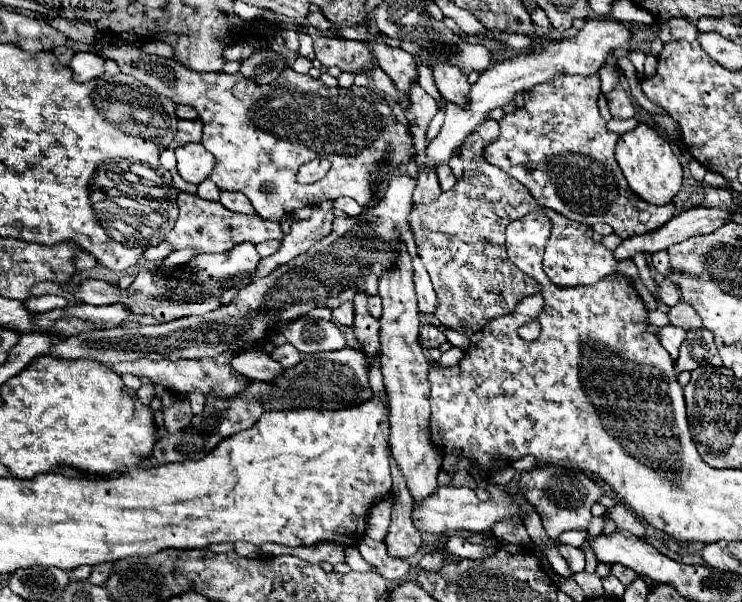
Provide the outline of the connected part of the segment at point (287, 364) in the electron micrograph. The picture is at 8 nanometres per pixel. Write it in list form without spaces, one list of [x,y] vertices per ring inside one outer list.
[[[282,344],[274,350],[272,358],[276,358],[276,362],[280,362],[284,368],[292,368],[302,360],[302,354],[296,348],[292,348],[290,344]]]

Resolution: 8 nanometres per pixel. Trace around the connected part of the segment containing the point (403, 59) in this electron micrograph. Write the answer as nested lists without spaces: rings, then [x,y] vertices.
[[[374,36],[376,42],[372,44],[374,58],[378,60],[380,68],[392,78],[394,86],[400,90],[404,98],[408,98],[410,86],[418,82],[418,70],[412,54],[404,52],[402,48],[388,48],[382,42],[382,36]]]

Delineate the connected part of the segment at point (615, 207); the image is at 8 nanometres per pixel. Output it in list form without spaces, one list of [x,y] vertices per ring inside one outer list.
[[[562,74],[548,82],[536,84],[530,90],[524,90],[524,106],[516,108],[512,114],[504,114],[500,124],[500,136],[484,146],[484,158],[514,176],[520,184],[528,188],[528,192],[536,198],[536,202],[544,208],[556,210],[576,222],[592,226],[596,222],[606,222],[614,228],[620,238],[632,238],[640,234],[648,234],[662,224],[666,224],[676,206],[648,206],[648,202],[640,202],[624,182],[624,176],[614,158],[614,148],[618,142],[618,134],[606,130],[606,122],[598,112],[598,94],[600,94],[600,76],[574,76]]]

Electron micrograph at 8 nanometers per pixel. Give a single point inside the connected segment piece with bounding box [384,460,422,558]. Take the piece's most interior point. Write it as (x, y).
(402, 540)

